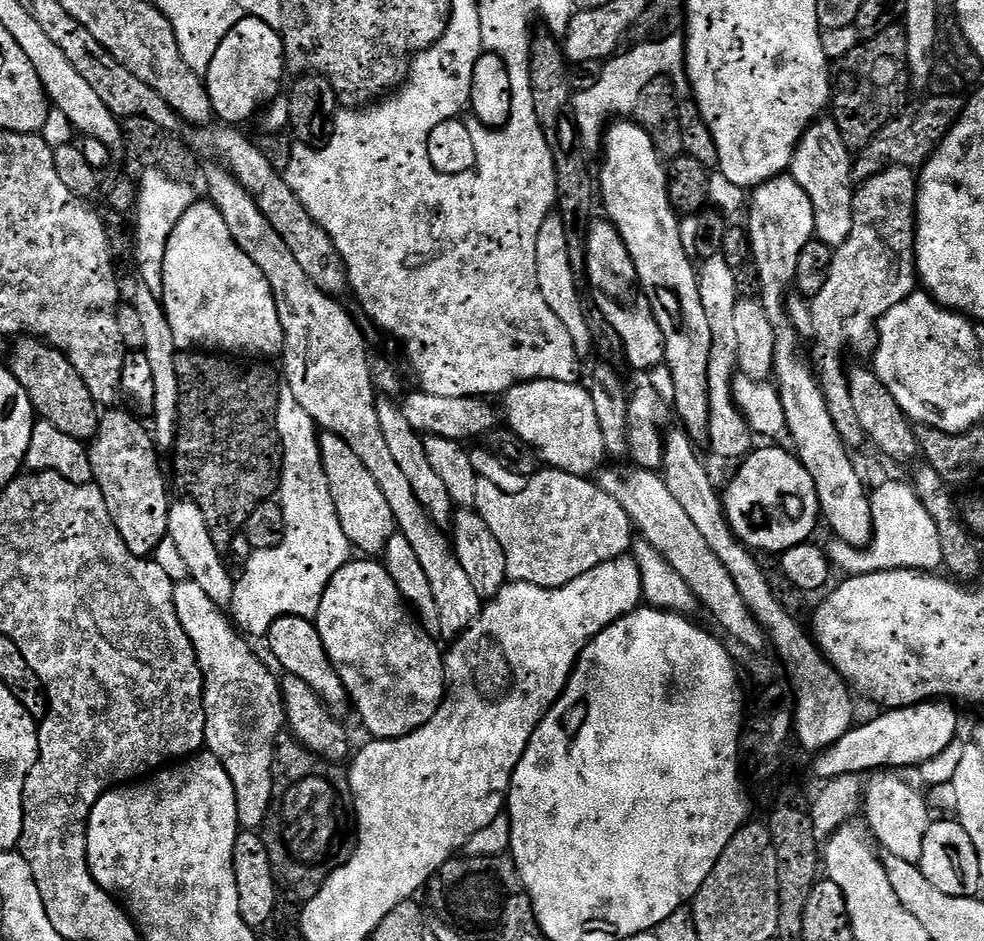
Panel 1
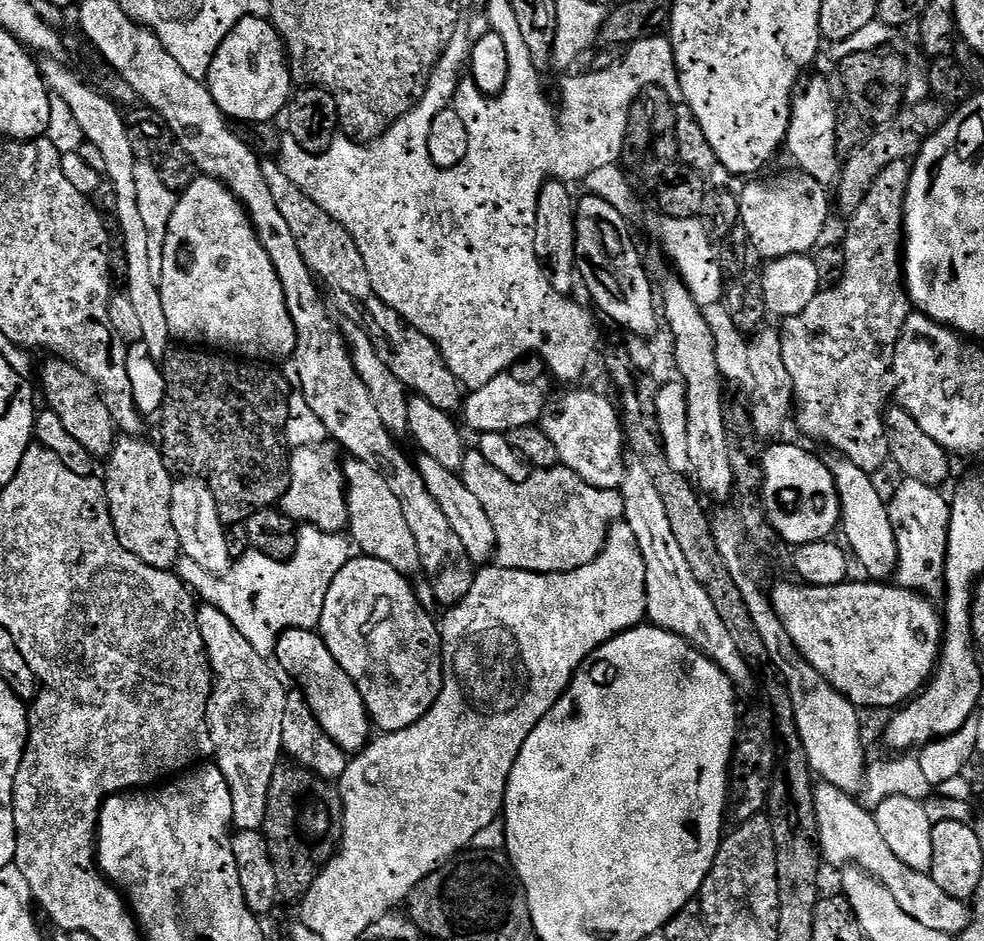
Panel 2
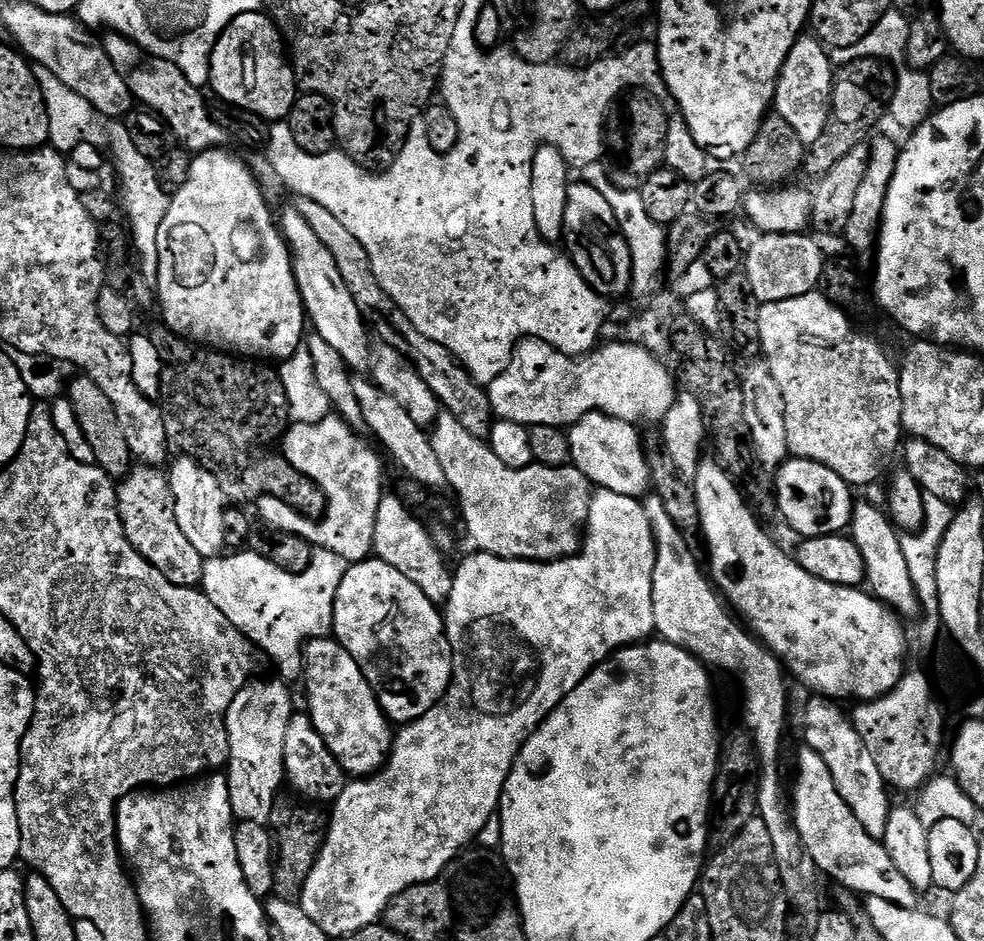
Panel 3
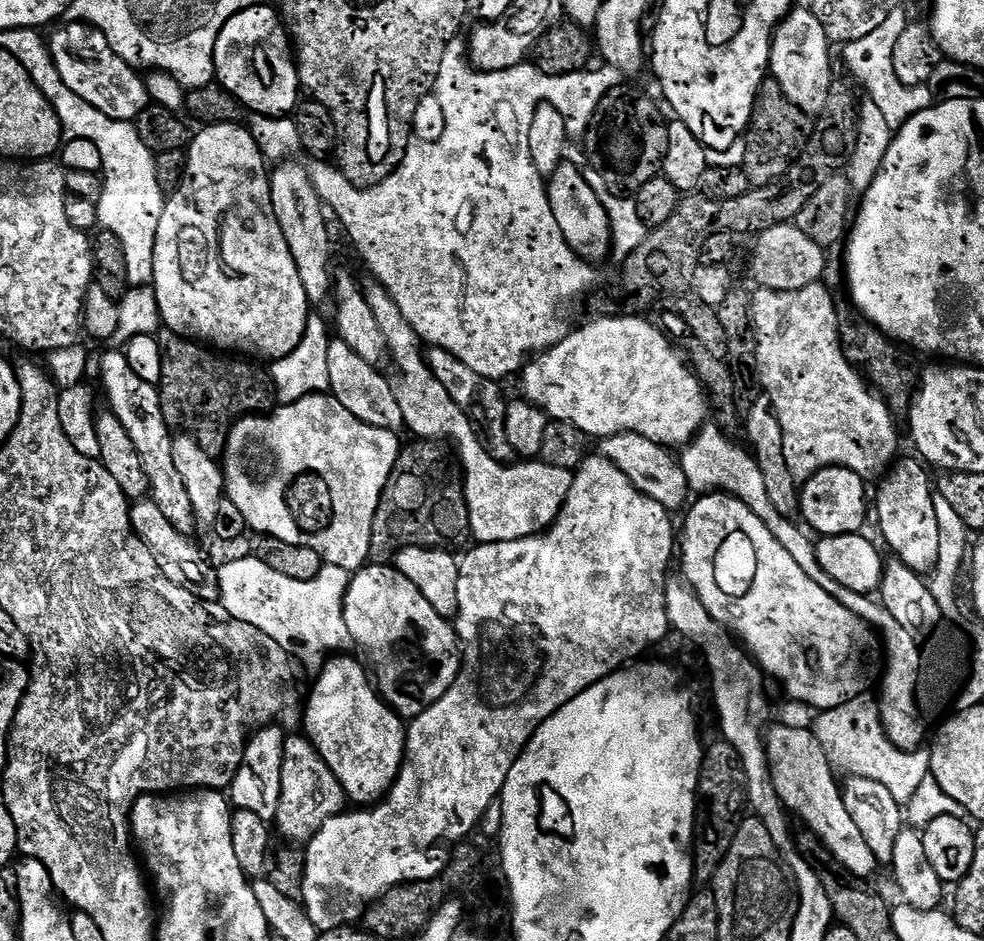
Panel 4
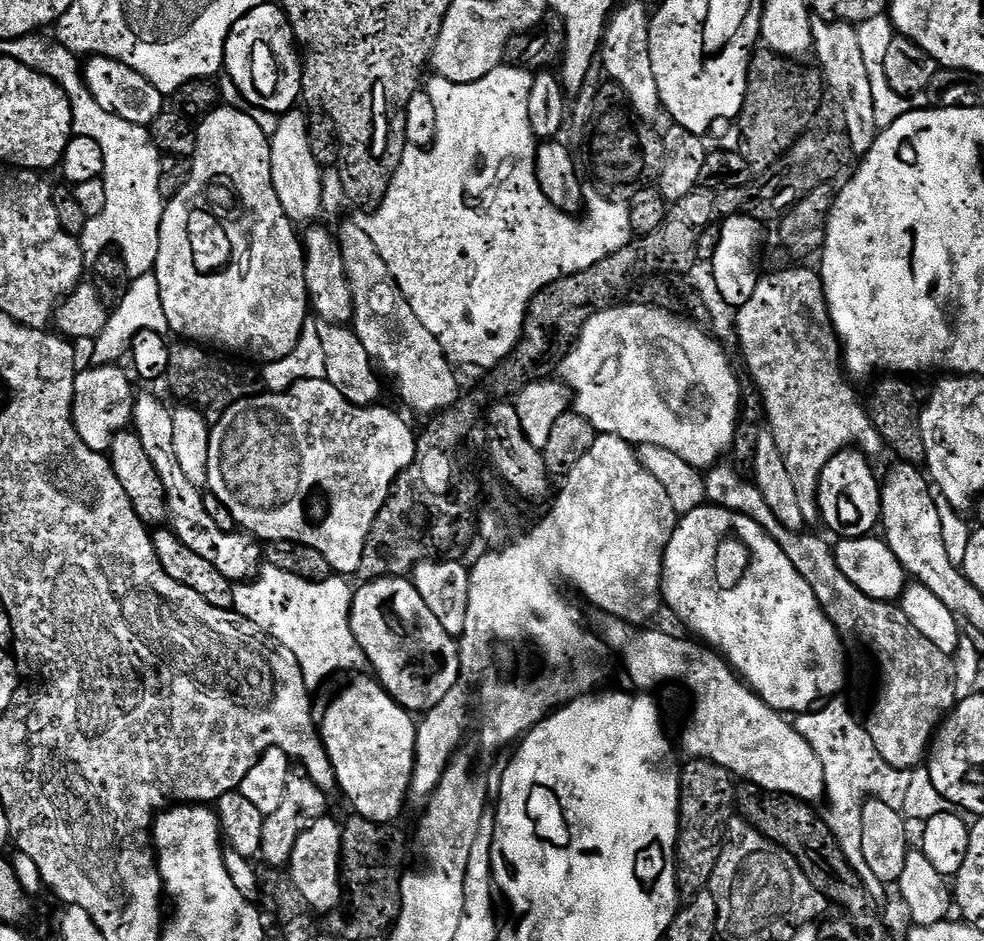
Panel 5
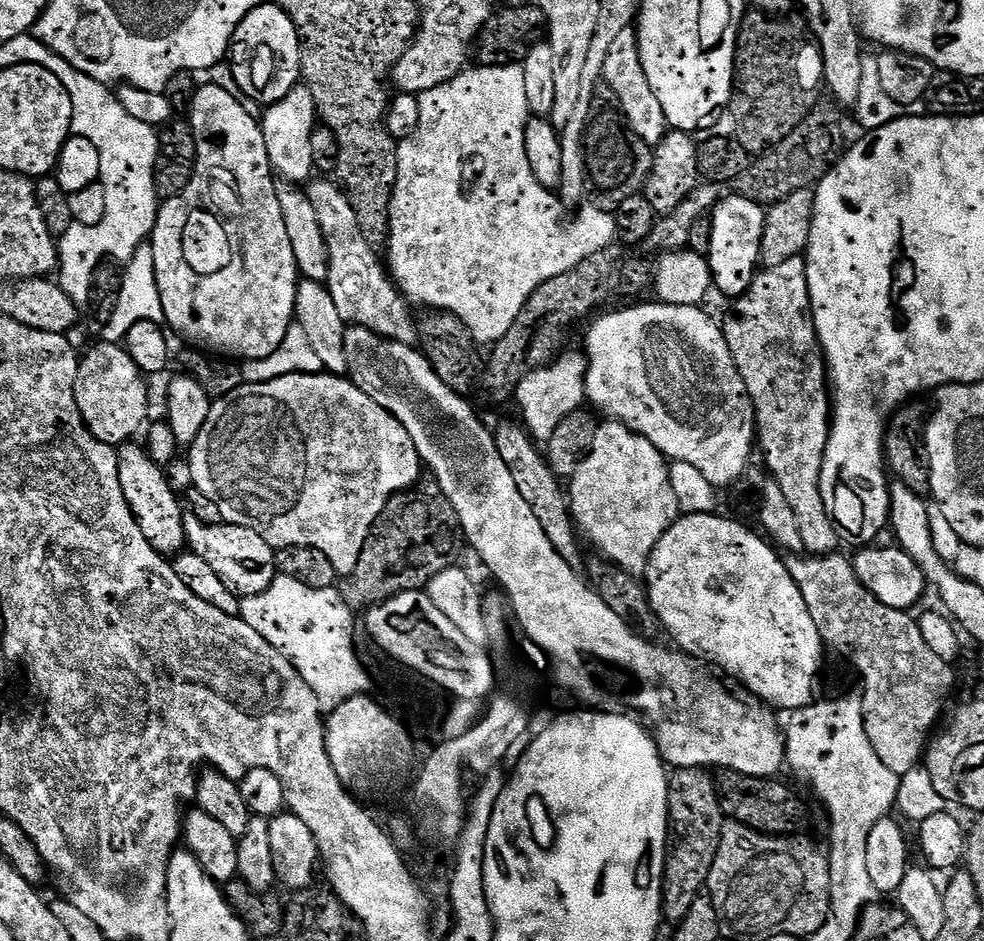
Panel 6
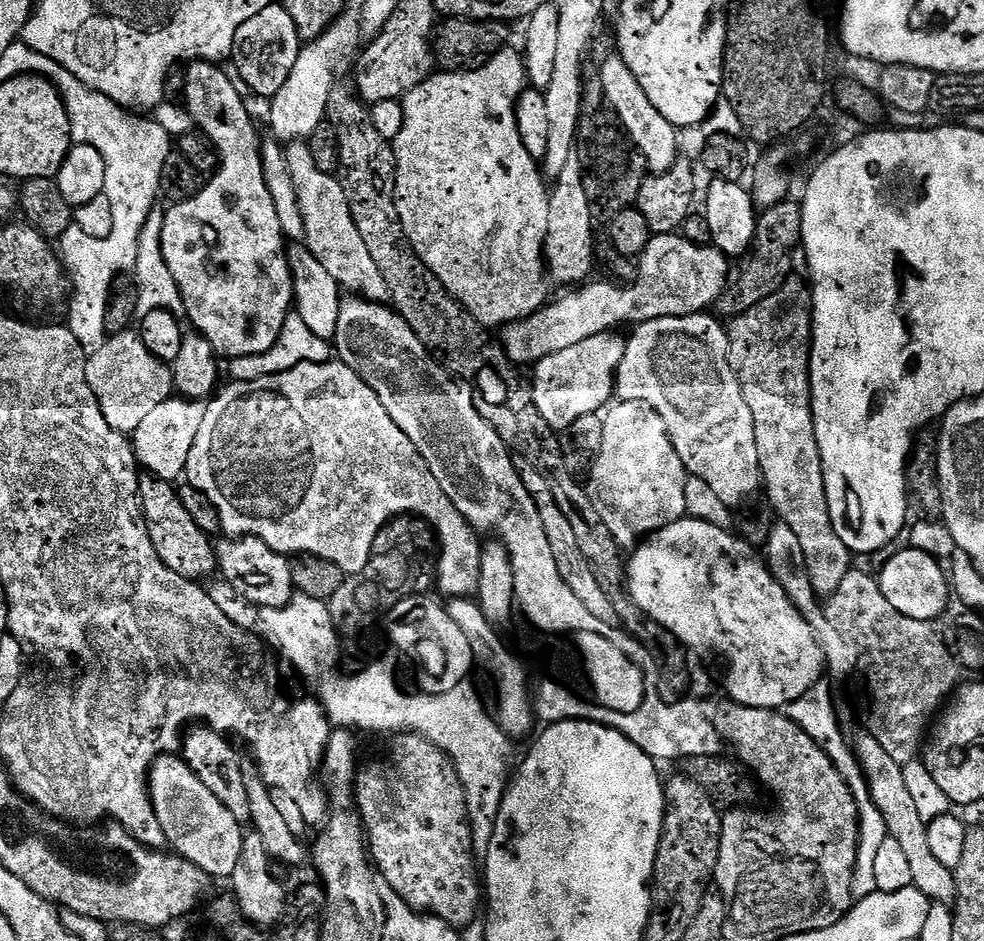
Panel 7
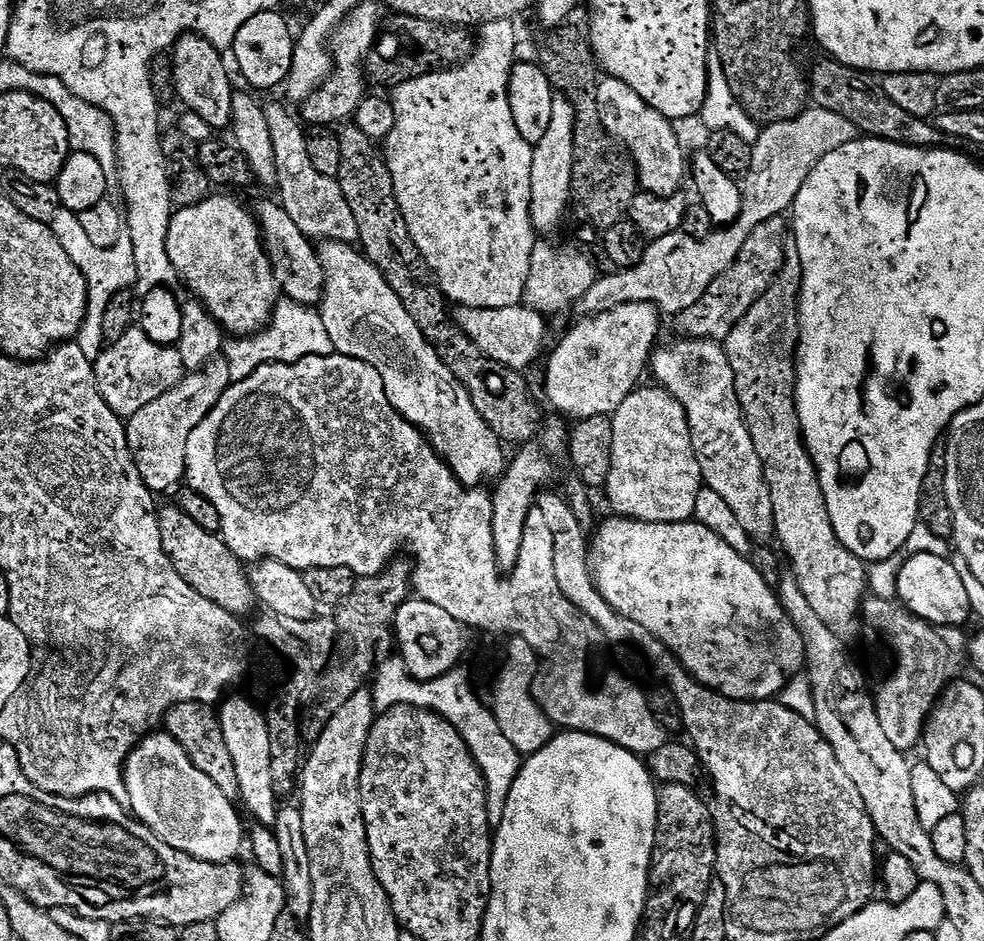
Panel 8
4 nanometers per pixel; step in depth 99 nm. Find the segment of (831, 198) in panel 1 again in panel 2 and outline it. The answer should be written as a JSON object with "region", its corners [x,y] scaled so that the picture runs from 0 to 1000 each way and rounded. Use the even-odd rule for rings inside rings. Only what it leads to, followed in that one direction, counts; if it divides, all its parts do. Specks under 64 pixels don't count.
{"region":[[[825,81],[821,86],[810,92],[805,99],[805,123],[801,130],[801,142],[799,146],[799,162],[805,165],[805,170],[812,182],[823,185],[831,194],[838,198],[845,197],[848,189],[854,186],[855,167],[850,167],[850,111],[846,107],[846,98],[841,95],[841,89],[833,81]]]}

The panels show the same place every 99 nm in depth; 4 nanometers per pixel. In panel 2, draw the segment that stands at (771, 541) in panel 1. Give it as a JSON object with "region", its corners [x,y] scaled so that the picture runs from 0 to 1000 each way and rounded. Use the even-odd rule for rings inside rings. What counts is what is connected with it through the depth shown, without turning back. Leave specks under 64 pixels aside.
{"region":[[[793,470],[782,471],[785,473],[776,480],[774,518],[770,523],[780,558],[802,580],[842,573],[854,555],[854,530],[846,511],[846,502],[819,477],[809,472],[789,471]]]}

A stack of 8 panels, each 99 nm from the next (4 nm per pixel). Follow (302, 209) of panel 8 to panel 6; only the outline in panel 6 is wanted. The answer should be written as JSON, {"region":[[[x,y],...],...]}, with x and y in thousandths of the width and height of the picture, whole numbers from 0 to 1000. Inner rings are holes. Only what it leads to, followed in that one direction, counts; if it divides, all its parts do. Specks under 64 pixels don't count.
{"region":[[[321,189],[312,197],[311,203],[319,224],[323,226],[323,236],[333,262],[331,305],[351,345],[372,349],[393,361],[422,367],[425,361],[425,340],[419,337],[420,328],[411,311],[396,296],[391,277],[382,273],[383,265],[371,253],[360,227],[360,219],[356,219],[350,201],[336,190]]]}

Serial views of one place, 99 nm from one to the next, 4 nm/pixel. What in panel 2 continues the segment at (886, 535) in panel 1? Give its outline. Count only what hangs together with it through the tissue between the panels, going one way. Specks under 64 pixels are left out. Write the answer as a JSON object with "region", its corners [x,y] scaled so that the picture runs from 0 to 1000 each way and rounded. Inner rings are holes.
{"region":[[[919,508],[914,511],[915,520],[908,525],[907,531],[901,532],[902,549],[907,556],[907,563],[911,569],[911,604],[910,615],[914,624],[926,625],[927,628],[947,635],[947,625],[952,625],[954,630],[959,629],[959,589],[963,579],[963,560],[965,559],[964,532],[958,522],[941,516],[937,512]]]}

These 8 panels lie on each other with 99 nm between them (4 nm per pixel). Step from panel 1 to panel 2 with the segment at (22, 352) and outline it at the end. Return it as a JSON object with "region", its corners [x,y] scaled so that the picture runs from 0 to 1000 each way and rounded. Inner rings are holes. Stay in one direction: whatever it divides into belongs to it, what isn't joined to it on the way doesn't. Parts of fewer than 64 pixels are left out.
{"region":[[[49,380],[49,384],[41,391],[41,412],[45,416],[45,425],[48,433],[59,444],[63,444],[63,453],[67,453],[71,465],[79,470],[89,479],[95,487],[109,487],[118,473],[120,467],[120,456],[108,427],[104,423],[102,416],[69,383],[60,380]]]}

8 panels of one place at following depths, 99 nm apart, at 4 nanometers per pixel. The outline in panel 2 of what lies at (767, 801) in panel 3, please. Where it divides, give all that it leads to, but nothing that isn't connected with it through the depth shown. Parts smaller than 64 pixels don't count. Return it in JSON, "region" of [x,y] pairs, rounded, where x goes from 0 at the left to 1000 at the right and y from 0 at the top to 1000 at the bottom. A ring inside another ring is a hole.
{"region":[[[644,484],[633,490],[634,510],[629,523],[635,533],[633,556],[644,563],[648,584],[652,586],[653,599],[659,603],[654,617],[659,628],[658,658],[668,667],[677,668],[693,677],[731,709],[746,727],[764,718],[763,710],[750,695],[750,689],[739,673],[722,634],[707,622],[705,613],[682,562],[674,532],[658,505],[652,491]]]}

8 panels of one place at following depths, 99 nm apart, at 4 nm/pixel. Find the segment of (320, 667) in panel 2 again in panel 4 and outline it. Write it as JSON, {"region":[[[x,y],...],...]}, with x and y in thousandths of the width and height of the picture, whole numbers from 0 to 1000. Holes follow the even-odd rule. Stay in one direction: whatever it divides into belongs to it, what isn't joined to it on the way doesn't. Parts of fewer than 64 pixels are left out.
{"region":[[[346,697],[326,712],[317,736],[311,740],[307,774],[331,814],[339,818],[339,827],[348,831],[351,847],[359,855],[377,857],[394,845],[411,812],[413,769],[390,747],[371,707],[366,706]]]}

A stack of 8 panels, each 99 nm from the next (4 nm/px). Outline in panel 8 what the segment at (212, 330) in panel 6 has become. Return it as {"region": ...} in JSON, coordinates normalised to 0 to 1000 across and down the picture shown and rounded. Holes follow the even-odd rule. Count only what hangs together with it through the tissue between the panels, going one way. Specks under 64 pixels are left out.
{"region":[[[188,36],[174,52],[175,69],[177,70],[177,87],[182,109],[190,118],[201,121],[211,130],[217,138],[231,137],[236,131],[236,100],[238,90],[232,82],[232,72],[228,69],[225,52],[209,45],[207,38]],[[216,206],[201,219],[182,222],[176,228],[171,245],[171,273],[180,288],[182,296],[195,309],[211,333],[224,343],[229,354],[240,359],[255,359],[272,346],[276,332],[280,328],[283,303],[278,295],[276,279],[268,267],[268,252],[255,220],[251,221],[244,213],[232,208],[236,206]]]}

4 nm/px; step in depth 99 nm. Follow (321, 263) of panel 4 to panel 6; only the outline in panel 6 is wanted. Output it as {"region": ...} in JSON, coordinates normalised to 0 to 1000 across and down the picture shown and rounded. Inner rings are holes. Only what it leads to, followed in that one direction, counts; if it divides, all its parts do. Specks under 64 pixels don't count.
{"region":[[[303,91],[282,111],[273,111],[267,116],[266,135],[270,147],[270,164],[274,164],[277,184],[286,192],[309,198],[319,187],[319,155],[317,143],[323,135],[319,100],[312,91]]]}

